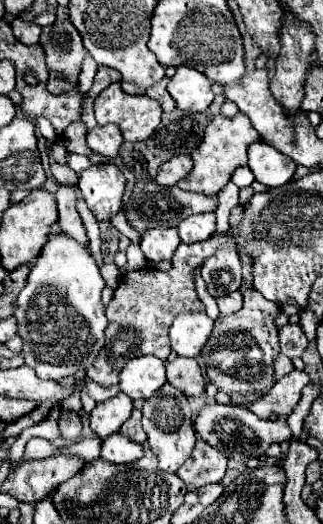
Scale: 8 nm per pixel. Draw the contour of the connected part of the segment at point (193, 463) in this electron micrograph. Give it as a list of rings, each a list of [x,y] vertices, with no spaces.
[[[198,440],[192,456],[184,462],[184,466],[176,472],[176,476],[180,476],[184,480],[188,490],[196,490],[204,484],[222,482],[224,472],[226,472],[226,462],[228,462],[228,458],[222,452],[218,452],[214,446]]]

